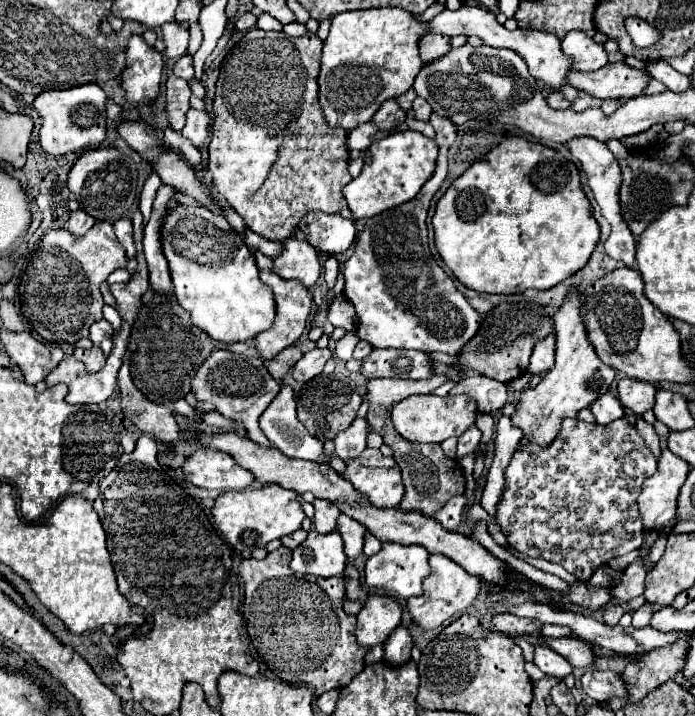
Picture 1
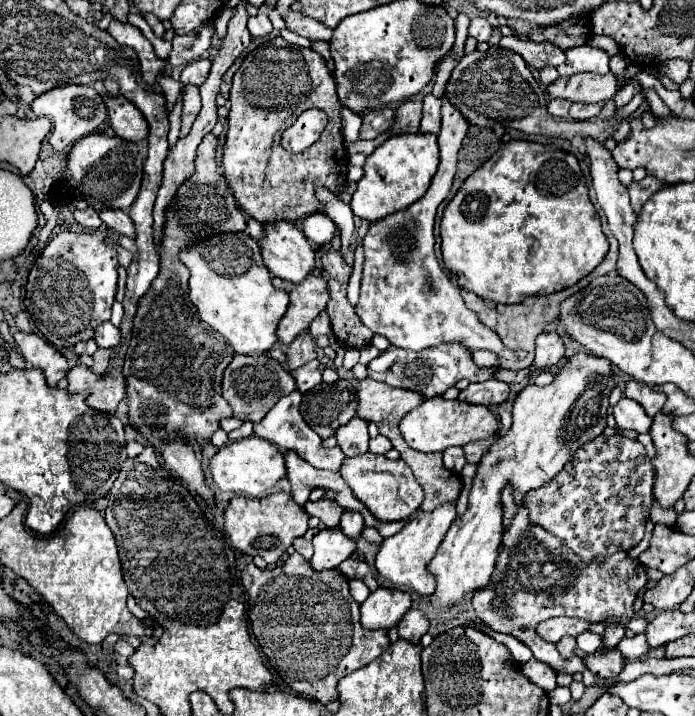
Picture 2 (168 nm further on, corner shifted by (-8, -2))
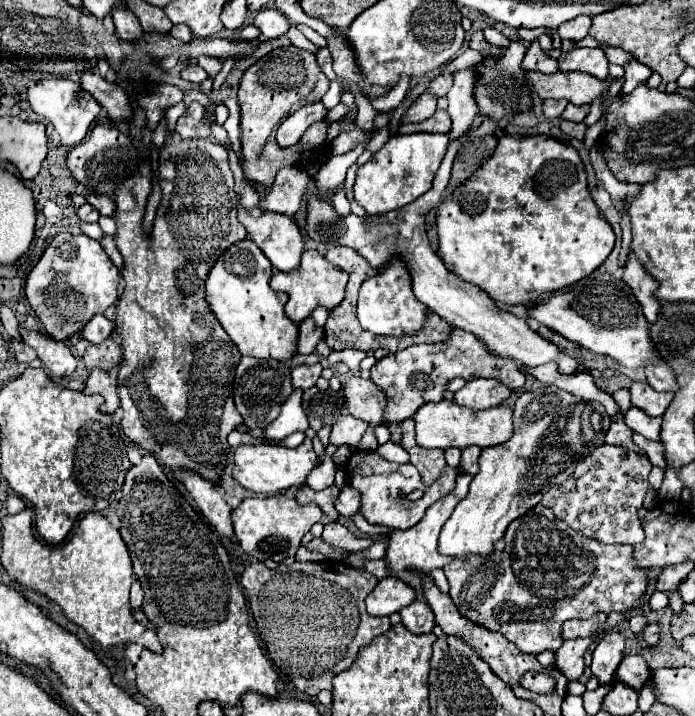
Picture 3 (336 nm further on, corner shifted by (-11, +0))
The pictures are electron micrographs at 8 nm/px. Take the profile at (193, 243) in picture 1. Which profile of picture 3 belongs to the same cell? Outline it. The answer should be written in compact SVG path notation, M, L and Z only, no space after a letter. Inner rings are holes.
M250 238L240 240L236 246L230 246L208 272L206 302L242 356L288 360L296 352L298 328L284 314L288 296L272 290L270 278L272 264L264 252L260 252Z

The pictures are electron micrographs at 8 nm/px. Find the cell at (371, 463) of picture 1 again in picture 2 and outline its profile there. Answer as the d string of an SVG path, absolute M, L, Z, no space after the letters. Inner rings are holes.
M365 452L355 458L345 458L341 466L341 476L353 490L355 498L367 506L367 510L381 522L399 522L411 518L421 502L423 502L423 488L413 478L411 470L403 464L403 460L387 460L381 454Z

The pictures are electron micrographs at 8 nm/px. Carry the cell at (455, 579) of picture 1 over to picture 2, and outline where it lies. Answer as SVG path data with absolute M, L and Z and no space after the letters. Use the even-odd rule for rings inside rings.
M573 356L569 364L557 372L549 386L537 388L533 384L519 392L513 402L513 424L509 432L499 436L483 454L481 462L477 464L477 476L473 478L467 510L463 516L453 520L441 546L429 562L429 570L437 578L437 590L431 598L433 606L455 606L463 602L465 594L471 594L473 590L485 588L485 584L489 584L499 554L501 536L505 532L501 490L509 484L515 504L523 506L523 496L529 490L539 488L541 484L549 484L571 460L577 448L601 436L607 426L607 396L613 386L615 374L609 360L597 356ZM591 384L599 384L601 394L597 400L589 400L585 406L577 406L579 398Z

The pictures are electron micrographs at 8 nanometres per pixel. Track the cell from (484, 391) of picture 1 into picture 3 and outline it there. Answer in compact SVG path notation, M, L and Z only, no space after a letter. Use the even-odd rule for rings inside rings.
M476 378L466 382L466 386L456 392L454 402L472 410L486 410L492 406L500 406L508 396L510 390L502 382Z

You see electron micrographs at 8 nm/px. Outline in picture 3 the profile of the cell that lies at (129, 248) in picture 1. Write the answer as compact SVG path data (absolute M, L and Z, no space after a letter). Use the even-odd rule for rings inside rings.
M88 192L88 202L102 214L102 216L114 216L116 214L116 202L110 196L100 196L96 192Z

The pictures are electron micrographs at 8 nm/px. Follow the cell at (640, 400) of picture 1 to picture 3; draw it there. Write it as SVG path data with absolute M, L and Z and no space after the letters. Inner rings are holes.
M632 382L630 384L630 398L632 406L644 410L648 416L662 416L670 406L674 394L672 392L656 392L646 382Z

